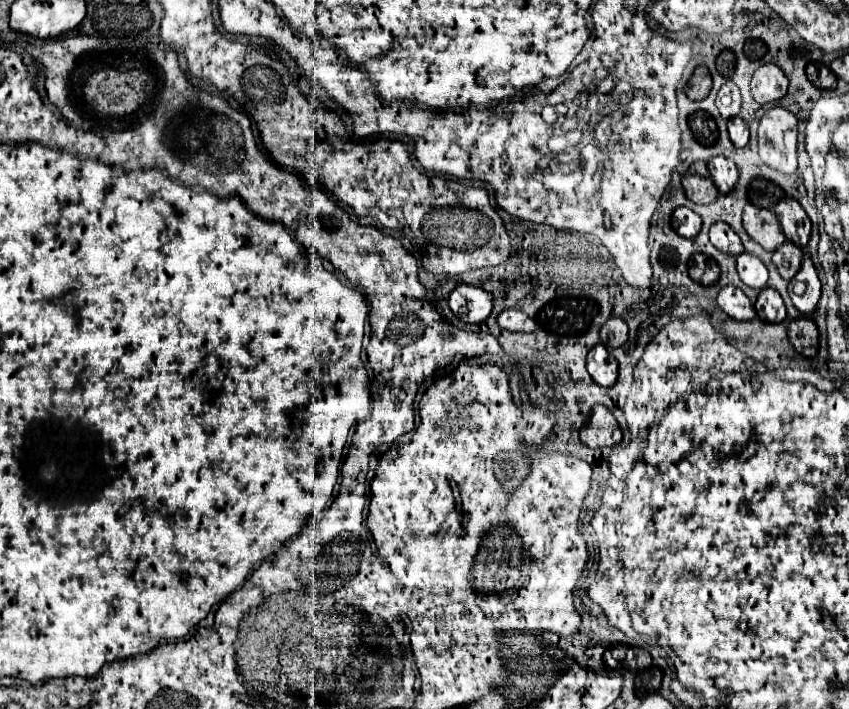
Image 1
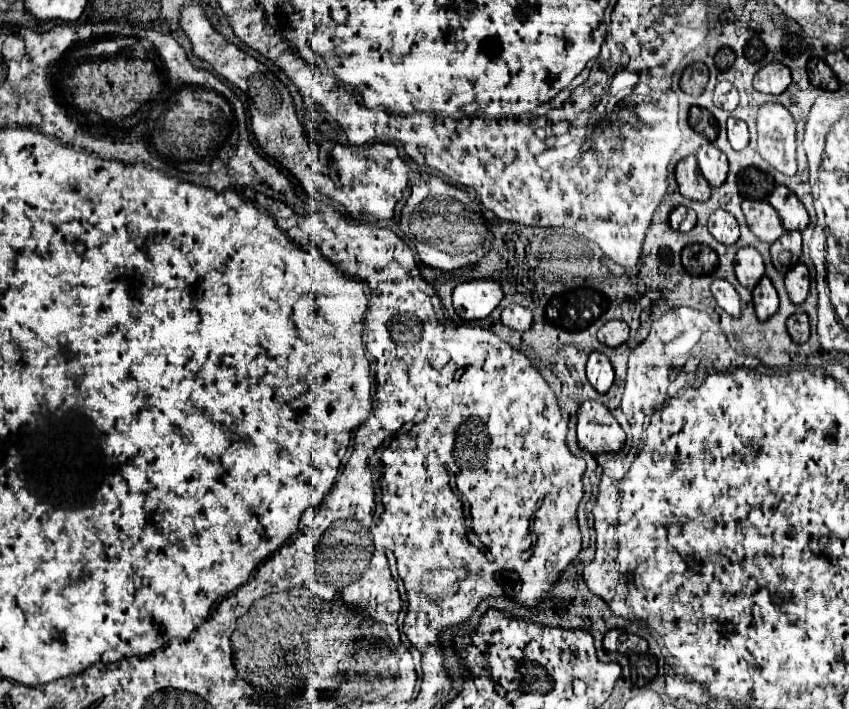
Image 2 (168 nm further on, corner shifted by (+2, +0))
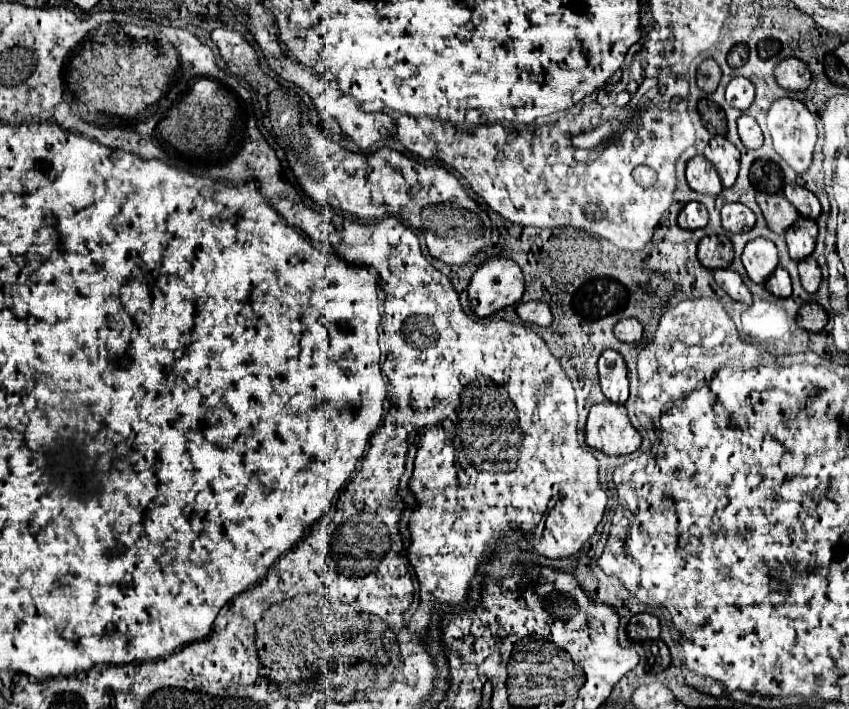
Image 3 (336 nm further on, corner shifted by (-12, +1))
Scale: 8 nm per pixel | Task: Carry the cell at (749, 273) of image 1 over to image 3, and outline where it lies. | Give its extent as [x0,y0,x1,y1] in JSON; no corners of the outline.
[743,238,777,282]

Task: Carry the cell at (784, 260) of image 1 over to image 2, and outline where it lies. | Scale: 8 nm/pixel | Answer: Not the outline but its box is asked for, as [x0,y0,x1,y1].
[771,231,801,273]

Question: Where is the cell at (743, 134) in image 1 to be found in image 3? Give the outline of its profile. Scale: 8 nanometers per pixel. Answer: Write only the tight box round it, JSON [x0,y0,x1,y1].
[737,116,763,148]

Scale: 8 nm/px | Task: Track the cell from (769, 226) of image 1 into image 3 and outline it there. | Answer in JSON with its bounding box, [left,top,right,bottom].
[757,192,797,234]

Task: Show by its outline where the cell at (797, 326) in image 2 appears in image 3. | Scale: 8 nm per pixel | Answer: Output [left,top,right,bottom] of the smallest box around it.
[799,302,827,332]

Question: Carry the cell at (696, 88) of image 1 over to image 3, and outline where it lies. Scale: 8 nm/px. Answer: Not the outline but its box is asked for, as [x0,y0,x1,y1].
[697,58,721,94]

